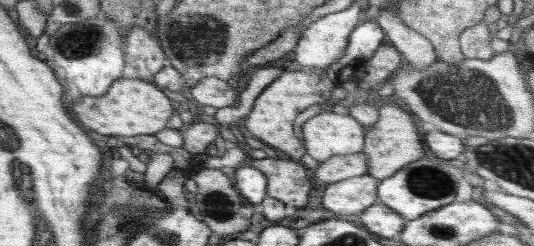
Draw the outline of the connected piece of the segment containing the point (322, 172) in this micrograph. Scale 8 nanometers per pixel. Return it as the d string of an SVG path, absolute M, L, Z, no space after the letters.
M362 151L347 155L330 157L329 160L321 161L311 177L318 185L330 185L344 179L361 177L368 173L367 159Z

